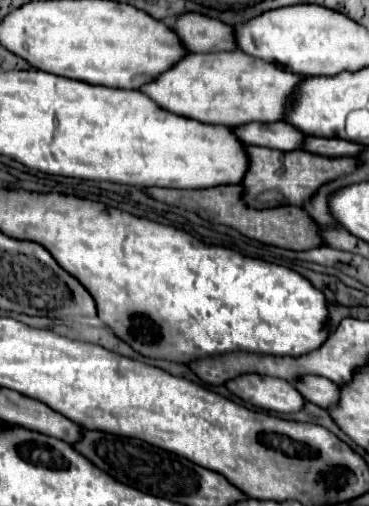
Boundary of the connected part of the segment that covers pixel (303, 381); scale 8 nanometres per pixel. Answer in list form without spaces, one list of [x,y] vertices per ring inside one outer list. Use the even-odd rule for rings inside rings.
[[[301,376],[295,382],[295,388],[305,400],[309,400],[321,408],[329,408],[329,406],[337,404],[337,400],[339,400],[337,384],[321,378],[321,376]]]

